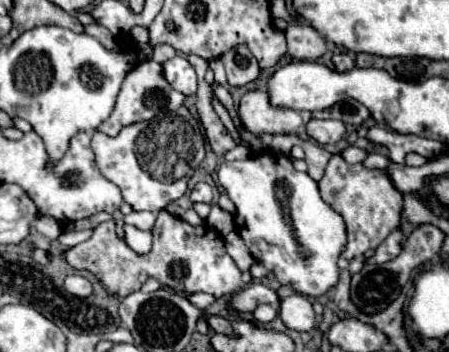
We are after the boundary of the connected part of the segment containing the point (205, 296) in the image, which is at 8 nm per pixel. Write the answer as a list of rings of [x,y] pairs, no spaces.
[[[189,293],[189,295],[185,295],[195,307],[199,307],[199,309],[203,309],[203,307],[209,307],[211,303],[215,303],[215,297],[213,295],[209,295],[209,293]]]

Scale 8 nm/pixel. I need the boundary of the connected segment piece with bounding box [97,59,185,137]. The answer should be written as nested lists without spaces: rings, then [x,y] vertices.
[[[141,61],[141,65],[137,65],[137,69],[133,69],[133,73],[129,73],[129,77],[125,79],[125,85],[121,87],[121,93],[117,97],[117,105],[113,109],[113,113],[109,115],[107,121],[103,121],[97,131],[115,137],[123,127],[139,123],[139,121],[147,121],[153,119],[155,115],[161,113],[161,105],[163,105],[163,113],[167,111],[177,111],[177,107],[183,105],[183,95],[177,93],[163,77],[161,77],[161,65],[151,61]]]

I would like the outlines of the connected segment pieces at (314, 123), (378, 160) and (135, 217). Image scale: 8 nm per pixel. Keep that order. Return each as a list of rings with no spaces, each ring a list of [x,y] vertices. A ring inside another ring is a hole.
[[[311,119],[307,123],[307,135],[315,139],[319,145],[337,143],[345,137],[345,125],[341,121],[323,121],[323,119]]]
[[[369,153],[367,159],[363,161],[363,165],[369,169],[383,169],[385,171],[391,165],[391,159],[385,155],[379,155],[379,153]]]
[[[133,211],[133,213],[129,213],[129,215],[125,215],[125,223],[127,225],[133,225],[133,227],[139,227],[139,229],[151,229],[153,227],[153,223],[155,223],[155,213],[137,213],[137,211]]]

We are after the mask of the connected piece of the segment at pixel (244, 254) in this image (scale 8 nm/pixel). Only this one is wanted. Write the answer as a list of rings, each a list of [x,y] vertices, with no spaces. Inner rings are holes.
[[[233,231],[225,237],[225,247],[227,247],[227,253],[231,255],[231,259],[237,263],[237,267],[241,271],[247,271],[251,265],[253,265],[253,257],[245,245],[245,241],[241,241],[241,237]]]

